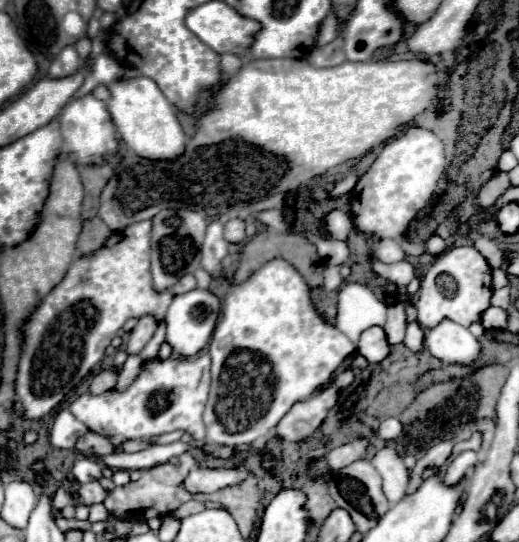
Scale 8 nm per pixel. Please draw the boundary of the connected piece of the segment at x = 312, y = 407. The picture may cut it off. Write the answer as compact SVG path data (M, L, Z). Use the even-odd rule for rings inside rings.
M348 369L340 373L326 391L312 395L312 399L296 403L276 425L274 435L280 441L292 441L292 443L300 443L308 439L326 419L328 411L338 405L338 391L348 387L352 381L354 381L354 373Z

